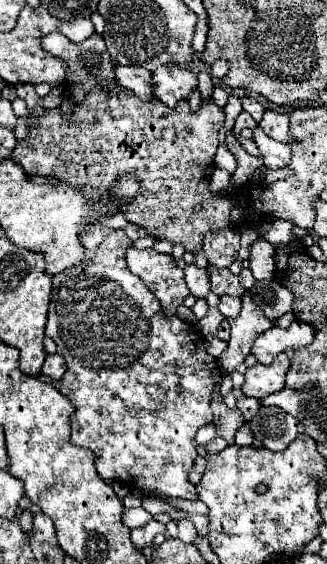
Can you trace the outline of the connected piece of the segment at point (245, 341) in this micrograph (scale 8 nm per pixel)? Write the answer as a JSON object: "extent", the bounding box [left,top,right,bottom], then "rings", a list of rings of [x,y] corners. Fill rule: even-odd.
{"extent":[218,294,274,374],"rings":[[[248,294],[242,296],[240,316],[230,318],[228,322],[232,326],[232,336],[228,340],[228,350],[218,358],[220,368],[224,368],[226,374],[230,374],[250,354],[252,338],[256,338],[256,334],[262,334],[274,326],[272,320],[264,318],[264,314],[258,306],[252,306]]]}

